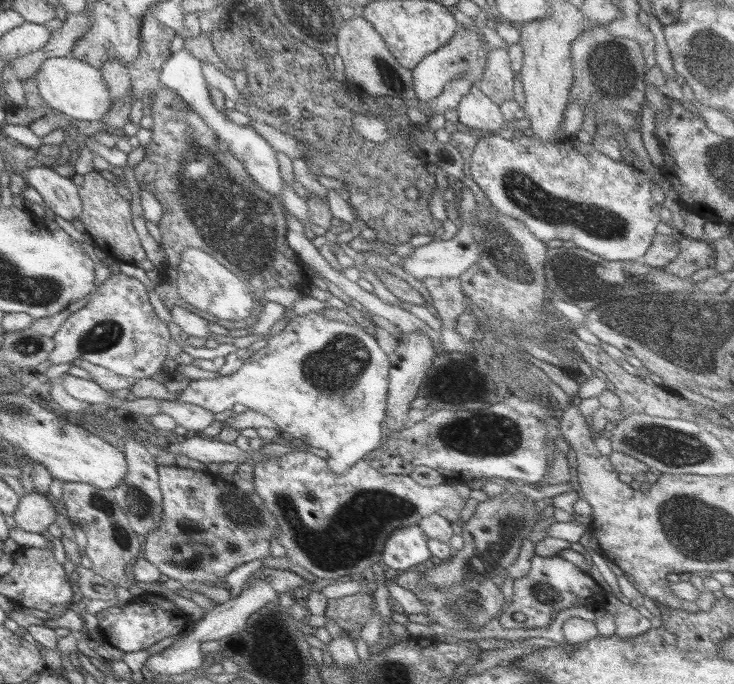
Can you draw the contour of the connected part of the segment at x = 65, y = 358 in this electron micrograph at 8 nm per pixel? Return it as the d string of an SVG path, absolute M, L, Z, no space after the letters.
M118 271L110 273L110 278L102 281L93 293L90 301L78 311L70 313L58 332L51 338L55 342L53 351L47 356L52 365L68 364L74 360L86 360L98 367L107 369L117 376L133 379L151 378L163 372L162 365L168 358L168 345L171 341L167 324L162 321L150 304L147 288L138 279Z

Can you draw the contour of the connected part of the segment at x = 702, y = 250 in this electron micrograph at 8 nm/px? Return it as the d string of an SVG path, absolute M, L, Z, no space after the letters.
M682 236L678 237L678 243L678 256L664 266L664 270L681 279L694 279L698 270L711 266L711 245Z

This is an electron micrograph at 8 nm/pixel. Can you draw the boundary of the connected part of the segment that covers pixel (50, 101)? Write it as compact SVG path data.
M56 57L44 60L34 76L39 96L48 108L78 121L103 121L112 106L102 72L87 61L75 57Z

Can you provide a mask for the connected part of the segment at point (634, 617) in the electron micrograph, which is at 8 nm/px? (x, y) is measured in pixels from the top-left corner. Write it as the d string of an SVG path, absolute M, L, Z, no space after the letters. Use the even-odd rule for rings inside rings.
M613 594L606 595L608 596L606 611L608 610L608 613L610 612L615 619L616 638L630 640L630 638L636 638L653 628L651 620L642 616L632 605L623 604L618 598L614 598Z

